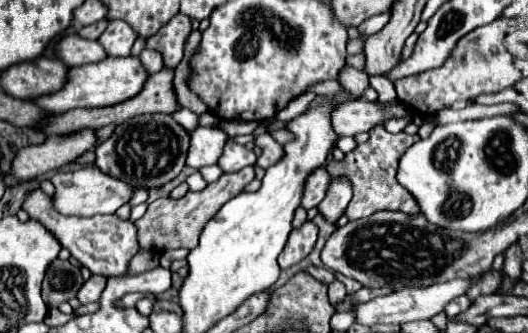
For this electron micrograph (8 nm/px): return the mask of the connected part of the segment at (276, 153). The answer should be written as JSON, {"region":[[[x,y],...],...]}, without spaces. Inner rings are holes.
{"region":[[[260,135],[254,143],[258,147],[262,147],[262,155],[260,155],[260,159],[256,163],[260,167],[264,167],[264,169],[268,169],[270,165],[278,163],[284,157],[284,147],[280,143],[276,143],[270,135]]]}

